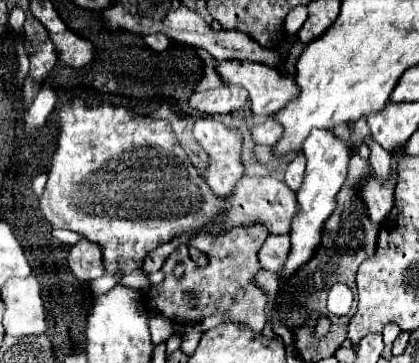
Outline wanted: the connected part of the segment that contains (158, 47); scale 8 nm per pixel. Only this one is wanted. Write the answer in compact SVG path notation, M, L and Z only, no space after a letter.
M149 34L149 36L145 36L143 40L145 40L145 44L147 44L151 50L155 50L155 52L163 52L163 50L167 50L167 46L171 44L171 40L169 40L165 34Z

